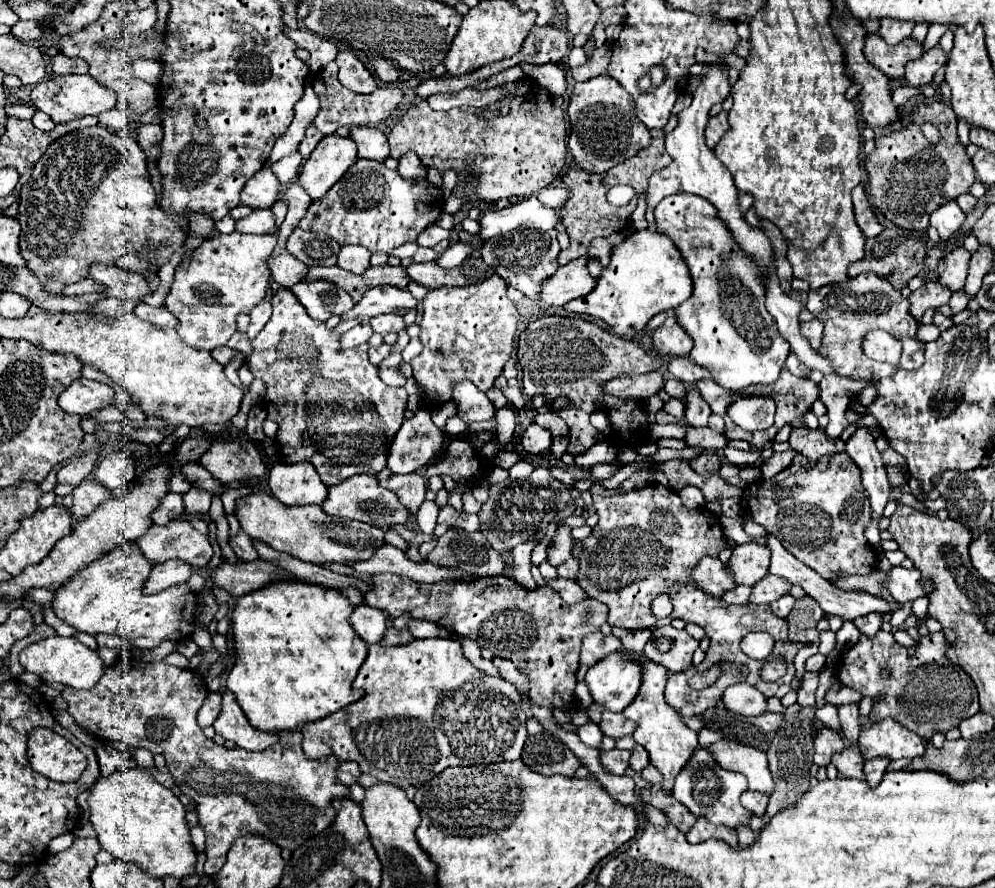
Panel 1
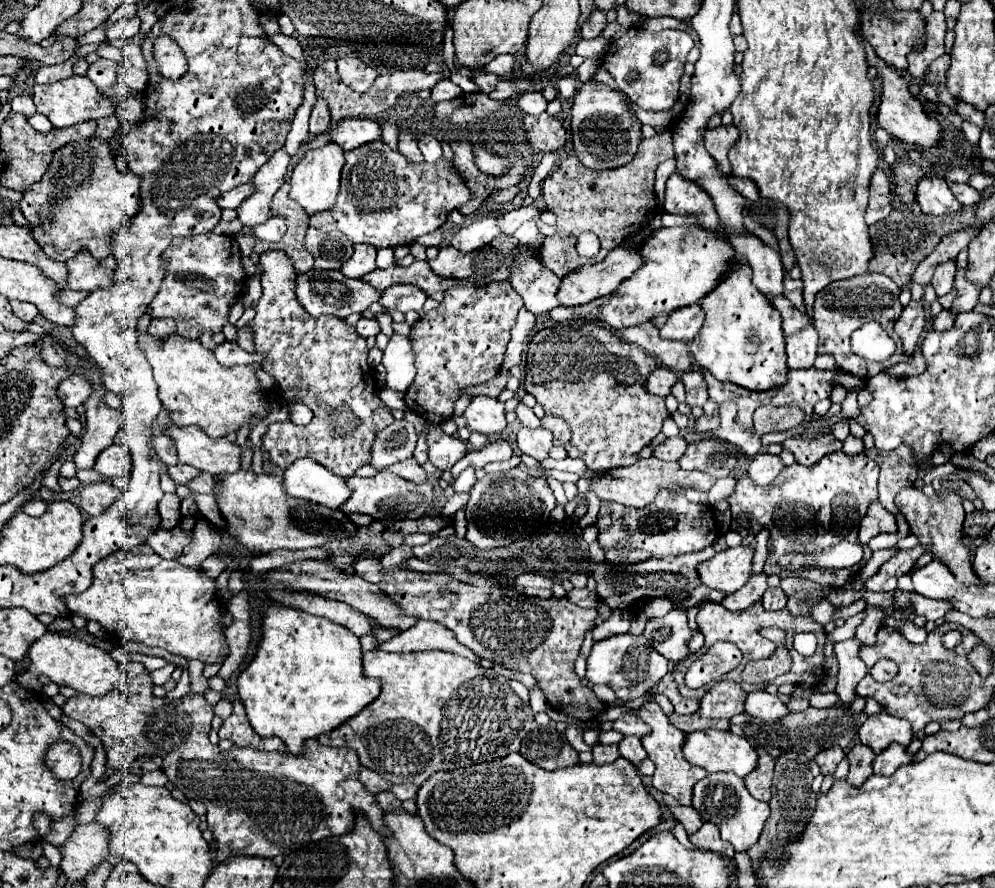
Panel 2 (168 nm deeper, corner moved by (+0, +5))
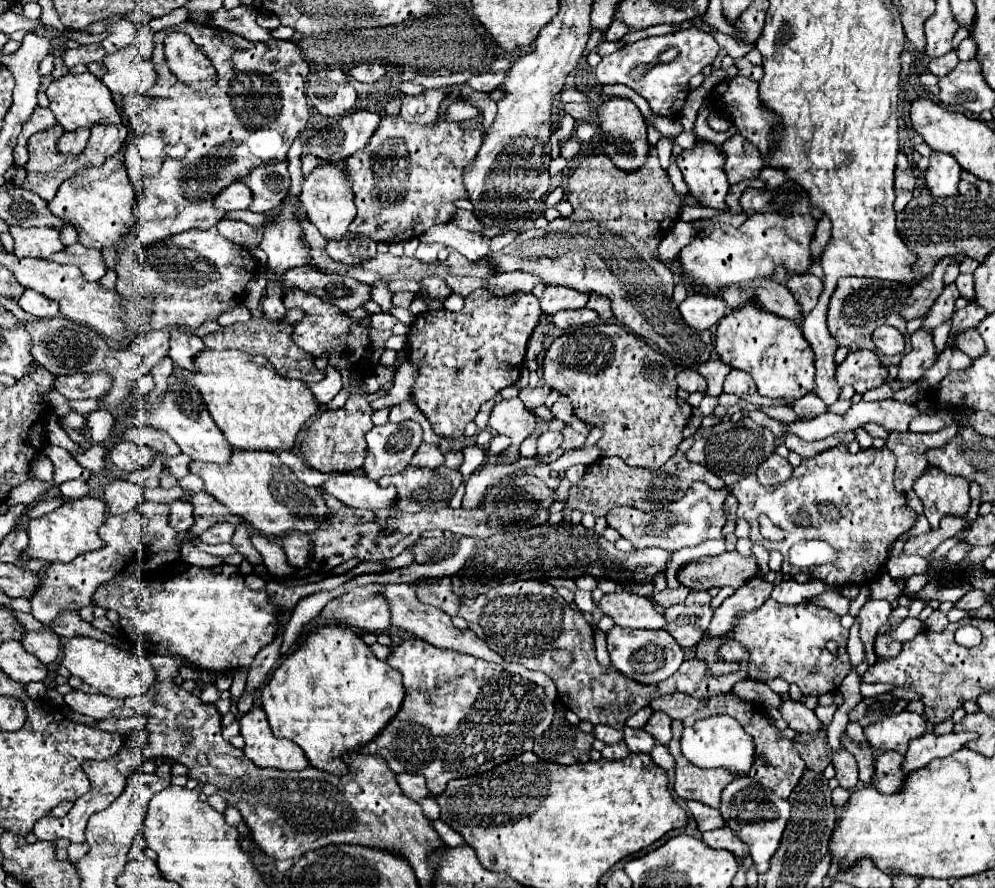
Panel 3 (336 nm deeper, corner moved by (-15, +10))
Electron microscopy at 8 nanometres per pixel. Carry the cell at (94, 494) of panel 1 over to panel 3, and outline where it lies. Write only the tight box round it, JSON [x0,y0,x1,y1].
[105,481,143,515]

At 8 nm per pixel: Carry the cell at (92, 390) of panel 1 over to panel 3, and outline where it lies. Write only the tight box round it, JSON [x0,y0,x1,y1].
[53,371,111,399]

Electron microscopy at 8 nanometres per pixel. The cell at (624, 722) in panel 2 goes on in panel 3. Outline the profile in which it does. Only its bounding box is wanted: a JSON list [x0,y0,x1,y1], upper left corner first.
[643,711,671,745]

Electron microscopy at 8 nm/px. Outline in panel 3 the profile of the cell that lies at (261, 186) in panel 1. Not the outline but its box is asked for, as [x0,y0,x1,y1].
[215,183,251,213]

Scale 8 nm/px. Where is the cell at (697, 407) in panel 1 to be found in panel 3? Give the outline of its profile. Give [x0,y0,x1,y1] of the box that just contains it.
[697,359,731,395]

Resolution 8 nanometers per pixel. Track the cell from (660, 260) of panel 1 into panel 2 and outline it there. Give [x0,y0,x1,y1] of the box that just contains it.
[550,226,740,330]

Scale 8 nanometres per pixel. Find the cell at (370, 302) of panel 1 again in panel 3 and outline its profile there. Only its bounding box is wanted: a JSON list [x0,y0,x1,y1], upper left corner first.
[421,277,451,299]

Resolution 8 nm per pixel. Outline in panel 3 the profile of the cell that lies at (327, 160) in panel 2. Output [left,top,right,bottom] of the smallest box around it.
[299,161,355,239]

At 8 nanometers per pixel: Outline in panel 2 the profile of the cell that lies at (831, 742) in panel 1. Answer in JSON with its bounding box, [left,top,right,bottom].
[814,746,844,774]

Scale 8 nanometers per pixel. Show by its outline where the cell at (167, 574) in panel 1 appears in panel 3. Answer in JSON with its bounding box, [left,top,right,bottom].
[203,523,235,545]

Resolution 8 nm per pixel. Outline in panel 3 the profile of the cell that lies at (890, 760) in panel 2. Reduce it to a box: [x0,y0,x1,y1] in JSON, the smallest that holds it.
[903,733,979,773]

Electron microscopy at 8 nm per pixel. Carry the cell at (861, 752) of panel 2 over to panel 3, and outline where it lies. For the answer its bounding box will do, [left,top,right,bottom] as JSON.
[875,751,907,793]

